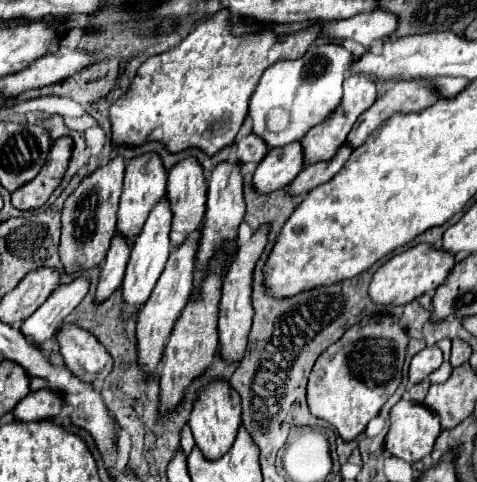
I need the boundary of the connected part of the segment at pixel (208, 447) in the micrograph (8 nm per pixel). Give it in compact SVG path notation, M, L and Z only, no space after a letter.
M212 380L212 384L204 386L198 392L198 398L194 402L194 408L190 412L190 420L188 420L194 440L200 446L200 450L204 452L206 458L220 458L222 454L228 452L228 448L232 446L236 432L238 432L238 424L240 424L240 394L236 394L236 390L230 386L230 382L226 380Z

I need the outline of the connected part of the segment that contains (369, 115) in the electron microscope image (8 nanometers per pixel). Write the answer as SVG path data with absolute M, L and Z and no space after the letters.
M430 80L398 82L392 86L390 92L378 98L364 114L360 114L356 126L348 134L348 142L354 148L358 148L394 112L418 112L422 108L432 106L436 100L440 100L440 94L432 90Z

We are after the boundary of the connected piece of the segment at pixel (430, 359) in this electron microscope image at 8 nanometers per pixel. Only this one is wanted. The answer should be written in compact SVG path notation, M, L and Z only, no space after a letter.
M432 346L432 348L424 348L420 350L409 365L408 381L410 385L422 382L424 378L428 378L434 370L438 370L442 364L442 350Z

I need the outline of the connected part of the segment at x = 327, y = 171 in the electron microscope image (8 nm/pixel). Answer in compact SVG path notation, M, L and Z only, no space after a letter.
M348 142L344 146L340 146L340 150L336 150L336 154L328 160L328 162L314 162L312 166L306 166L294 180L292 184L288 186L290 194L296 194L296 196L302 196L306 192L310 192L312 188L328 182L342 166L344 162L348 160L348 156L352 154L352 146L348 146Z

